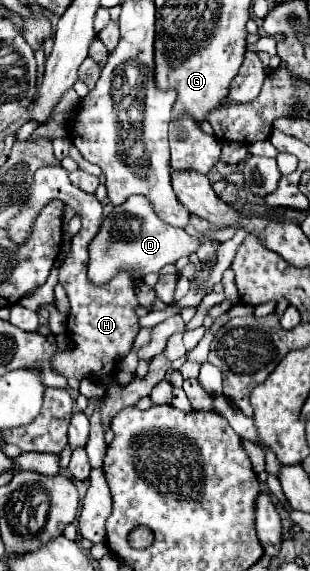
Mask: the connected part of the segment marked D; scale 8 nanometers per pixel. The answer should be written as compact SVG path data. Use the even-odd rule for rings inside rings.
M132 196L124 204L112 208L104 218L100 232L92 238L88 246L88 280L94 286L106 286L118 272L130 272L132 276L144 278L146 274L158 274L166 264L174 264L178 258L196 250L196 238L188 236L182 228L162 222L144 196Z

